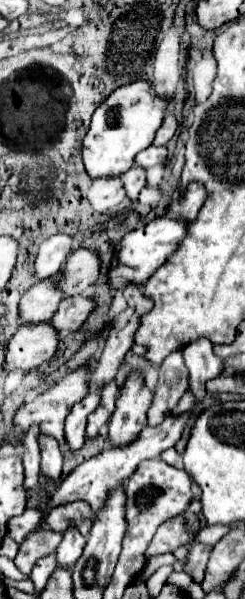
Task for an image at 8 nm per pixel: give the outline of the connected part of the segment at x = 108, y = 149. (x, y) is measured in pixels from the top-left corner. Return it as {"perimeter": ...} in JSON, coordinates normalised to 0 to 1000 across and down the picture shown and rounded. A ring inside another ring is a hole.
{"perimeter":[[[551,134],[478,147],[380,190],[363,220],[339,234],[339,277],[371,297],[494,294],[543,277],[543,264],[616,244],[641,214],[665,204],[682,170],[616,157],[600,134]]]}

